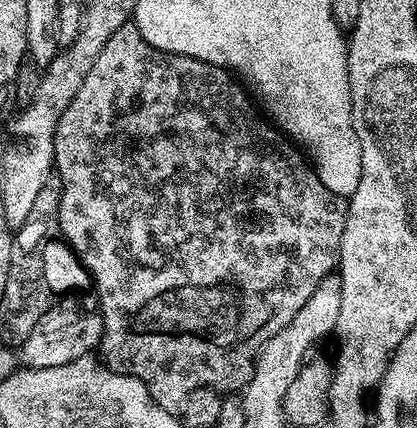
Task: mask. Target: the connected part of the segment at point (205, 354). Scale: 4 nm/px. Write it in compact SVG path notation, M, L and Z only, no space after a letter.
M129 21L121 25L117 31L113 31L112 36L106 41L102 53L98 53L98 61L94 61L94 65L90 65L90 73L86 73L86 77L82 81L82 89L78 89L74 101L70 101L70 105L66 105L66 109L58 121L58 129L54 133L54 157L56 158L54 171L62 181L60 228L64 236L70 240L74 253L80 258L84 268L88 270L89 276L94 280L94 295L100 298L98 314L104 318L104 332L100 338L98 351L102 356L102 362L112 371L123 375L133 375L141 379L146 385L146 389L150 389L150 397L154 397L154 401L159 403L164 403L166 399L164 387L177 391L177 396L180 397L199 387L215 387L221 393L236 393L247 387L256 368L256 355L262 349L262 345L266 345L266 341L270 341L270 337L274 337L274 333L278 333L278 329L282 329L286 325L290 325L290 321L294 321L298 309L302 309L302 305L306 305L306 301L310 301L310 293L314 293L314 289L318 289L320 282L337 270L340 261L342 229L346 225L346 217L348 216L345 196L330 193L330 189L326 189L326 185L322 185L322 181L317 177L316 168L302 154L301 148L295 142L285 138L271 122L265 121L263 123L256 116L257 108L254 103L254 108L252 108L251 102L253 103L253 100L250 98L249 92L225 68L215 67L201 59L186 57L173 51L158 49L145 41L142 33L136 28L135 22Z

